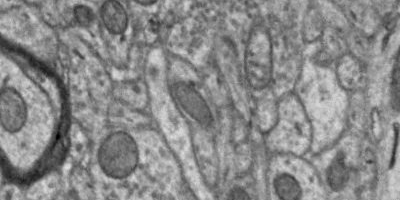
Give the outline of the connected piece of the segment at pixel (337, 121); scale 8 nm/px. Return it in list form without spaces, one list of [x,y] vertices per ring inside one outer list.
[[[320,39],[305,42],[301,73],[294,87],[294,93],[303,104],[312,127],[312,141],[308,156],[319,154],[331,147],[347,130],[350,92],[340,84],[335,69],[315,61],[316,54],[322,50],[323,43]]]

